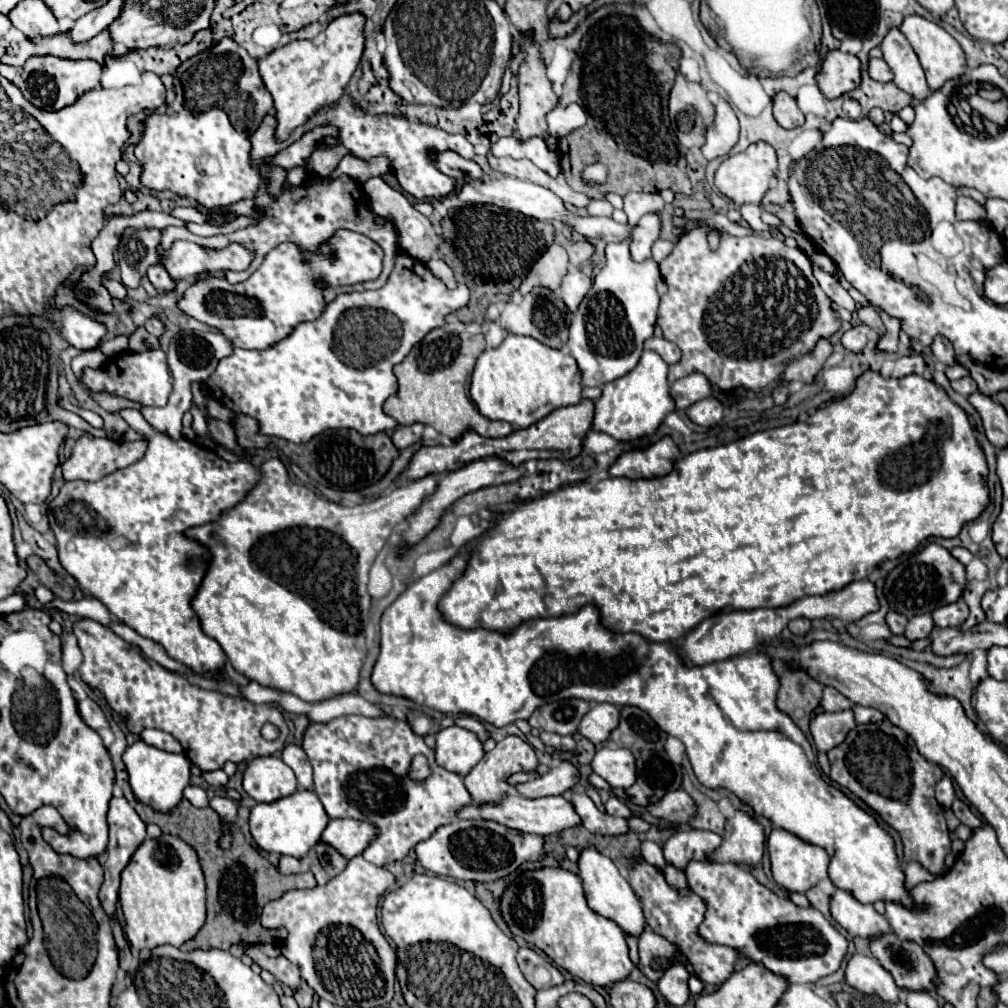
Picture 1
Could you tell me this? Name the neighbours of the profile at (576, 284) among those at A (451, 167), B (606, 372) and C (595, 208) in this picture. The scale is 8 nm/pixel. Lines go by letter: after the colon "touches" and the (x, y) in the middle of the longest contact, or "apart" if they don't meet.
A: apart
B: touches (585, 295)
C: apart

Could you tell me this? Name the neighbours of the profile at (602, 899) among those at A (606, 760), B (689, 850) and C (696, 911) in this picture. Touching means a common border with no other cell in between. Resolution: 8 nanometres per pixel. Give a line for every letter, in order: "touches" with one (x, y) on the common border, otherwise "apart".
A: apart
B: apart
C: touches (637, 898)

